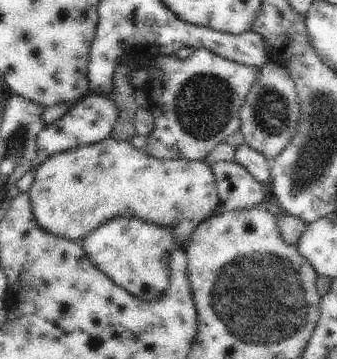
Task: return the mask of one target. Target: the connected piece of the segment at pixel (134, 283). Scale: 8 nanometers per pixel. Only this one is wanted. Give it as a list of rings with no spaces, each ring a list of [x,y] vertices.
[[[114,217],[80,242],[88,259],[116,285],[144,301],[160,299],[170,285],[171,255],[179,247],[172,229],[148,225],[136,217]]]

